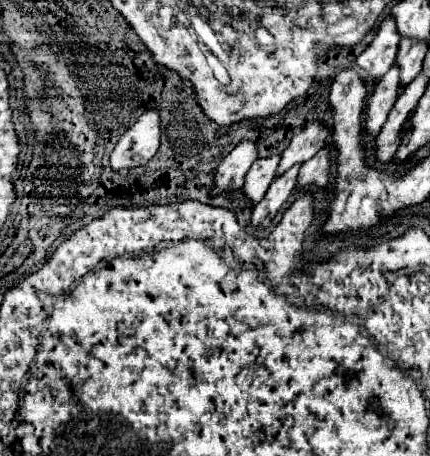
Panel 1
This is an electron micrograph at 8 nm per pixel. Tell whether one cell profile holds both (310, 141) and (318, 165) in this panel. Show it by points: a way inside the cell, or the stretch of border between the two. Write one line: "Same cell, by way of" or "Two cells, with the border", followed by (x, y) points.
Two cells, with the border (300, 165), (310, 160), (319, 150), (329, 146)

